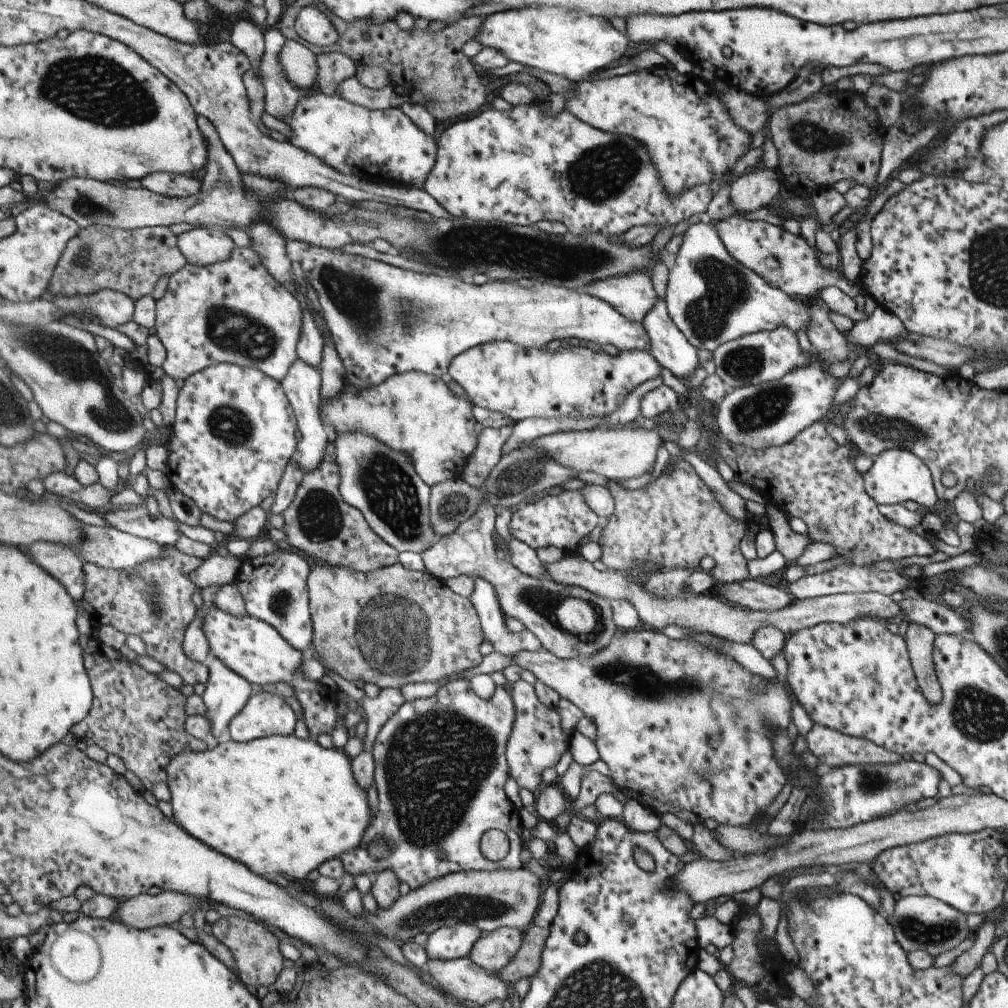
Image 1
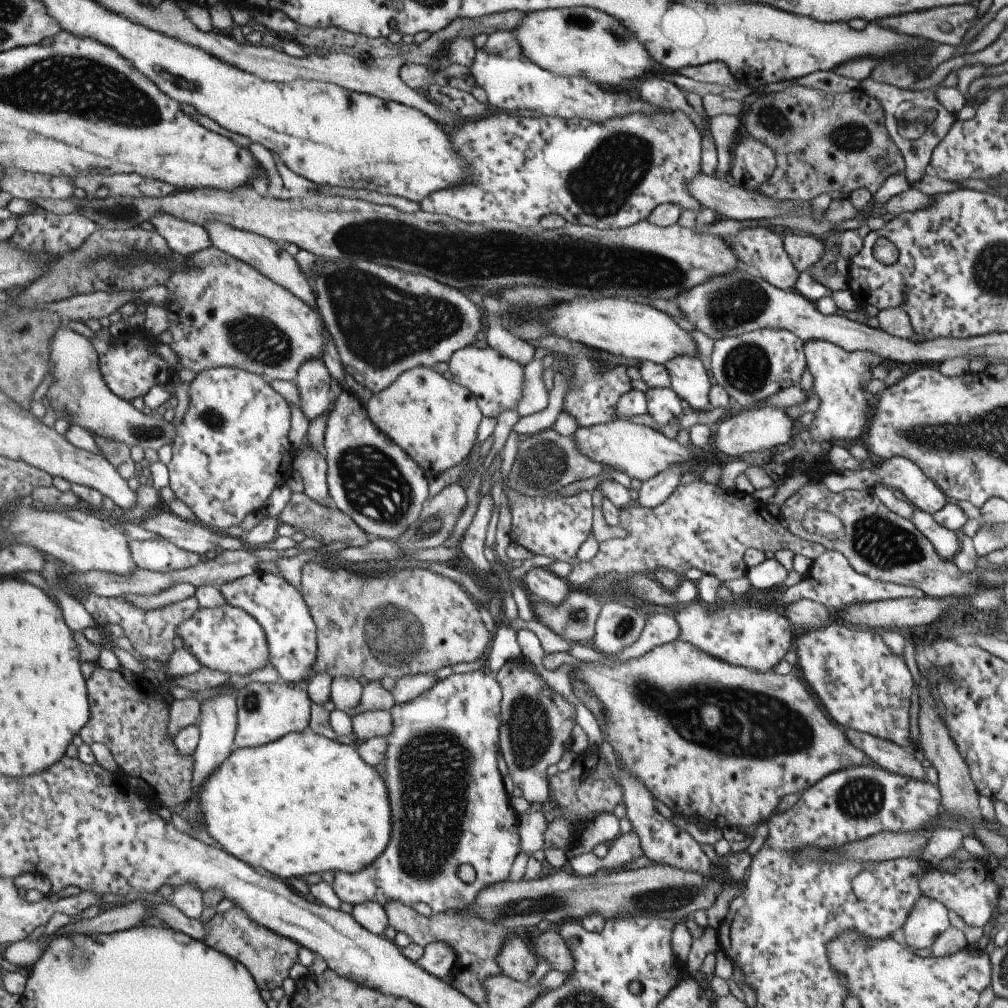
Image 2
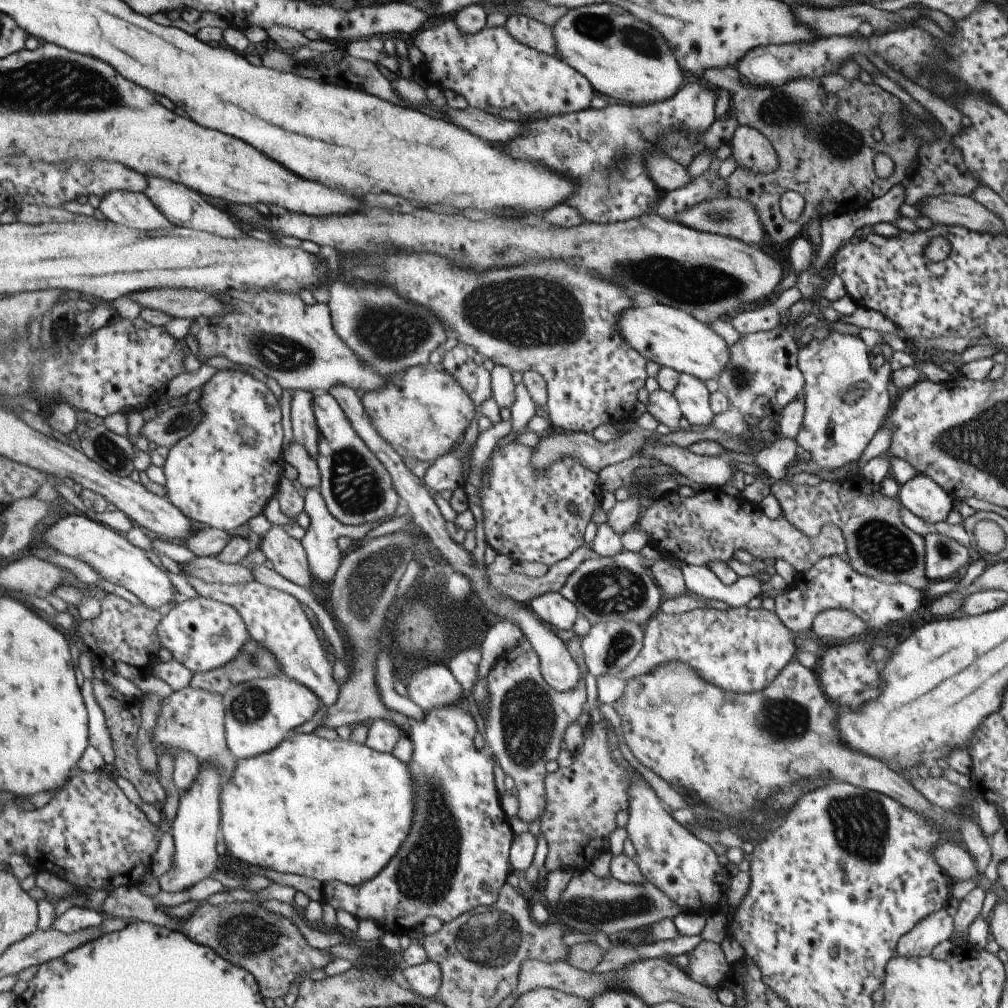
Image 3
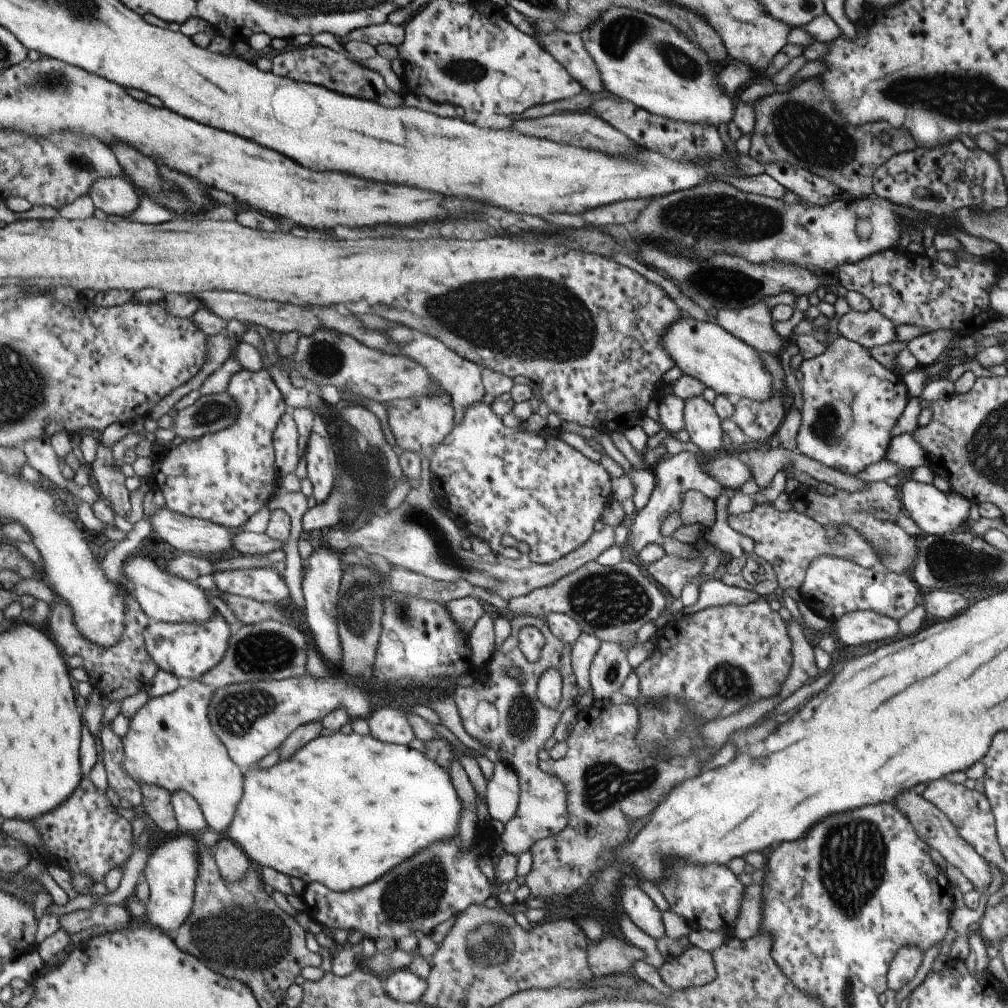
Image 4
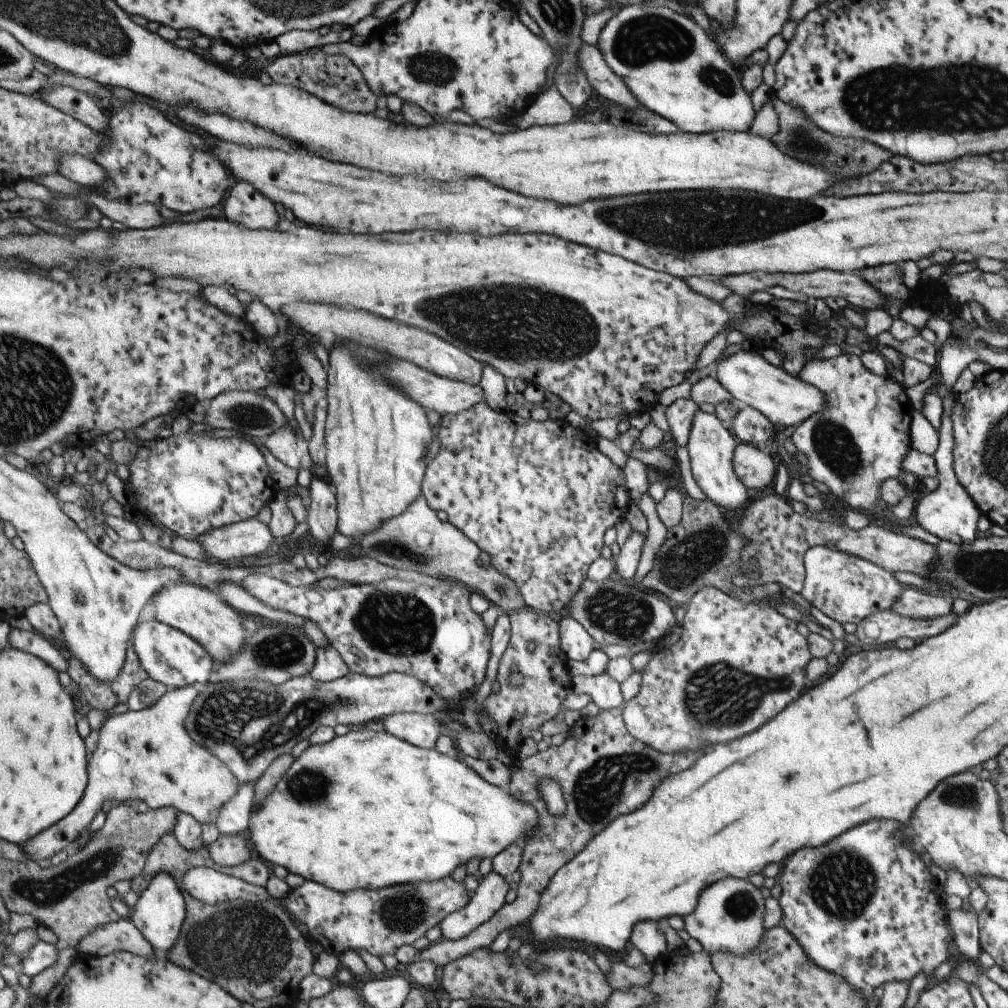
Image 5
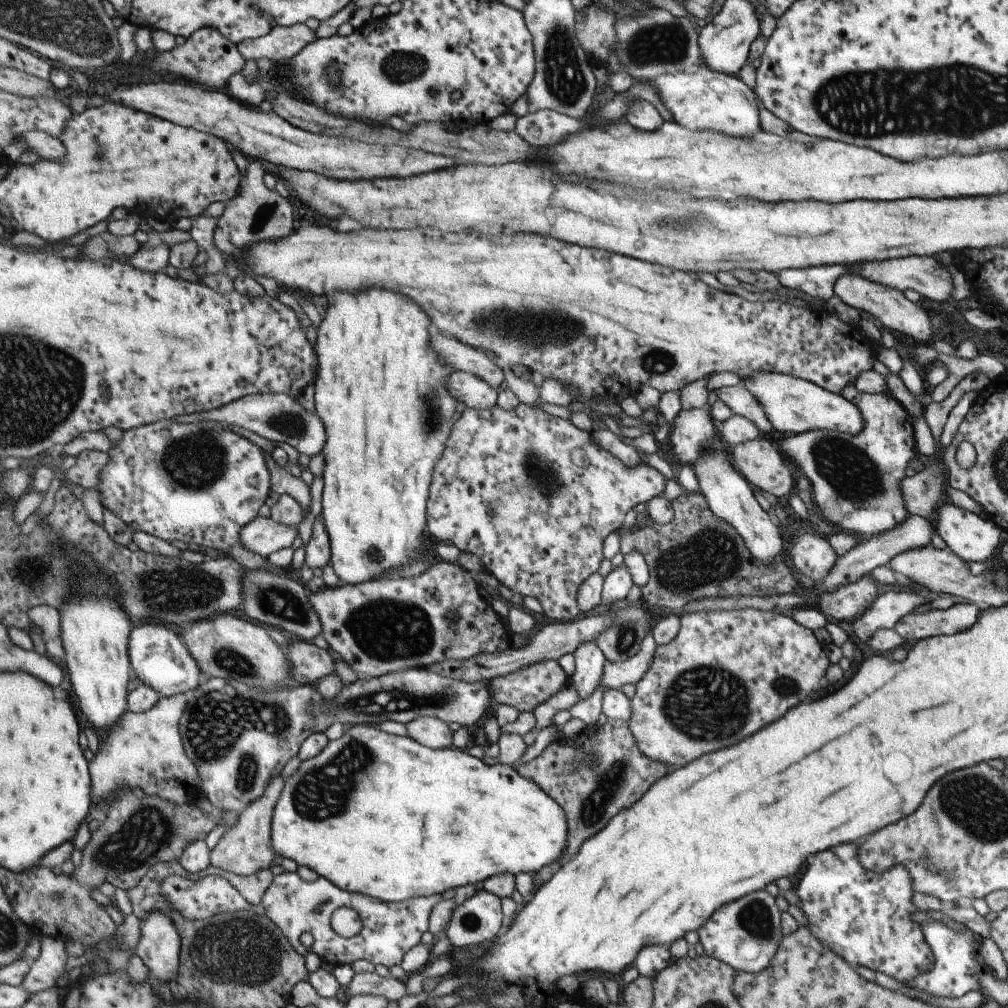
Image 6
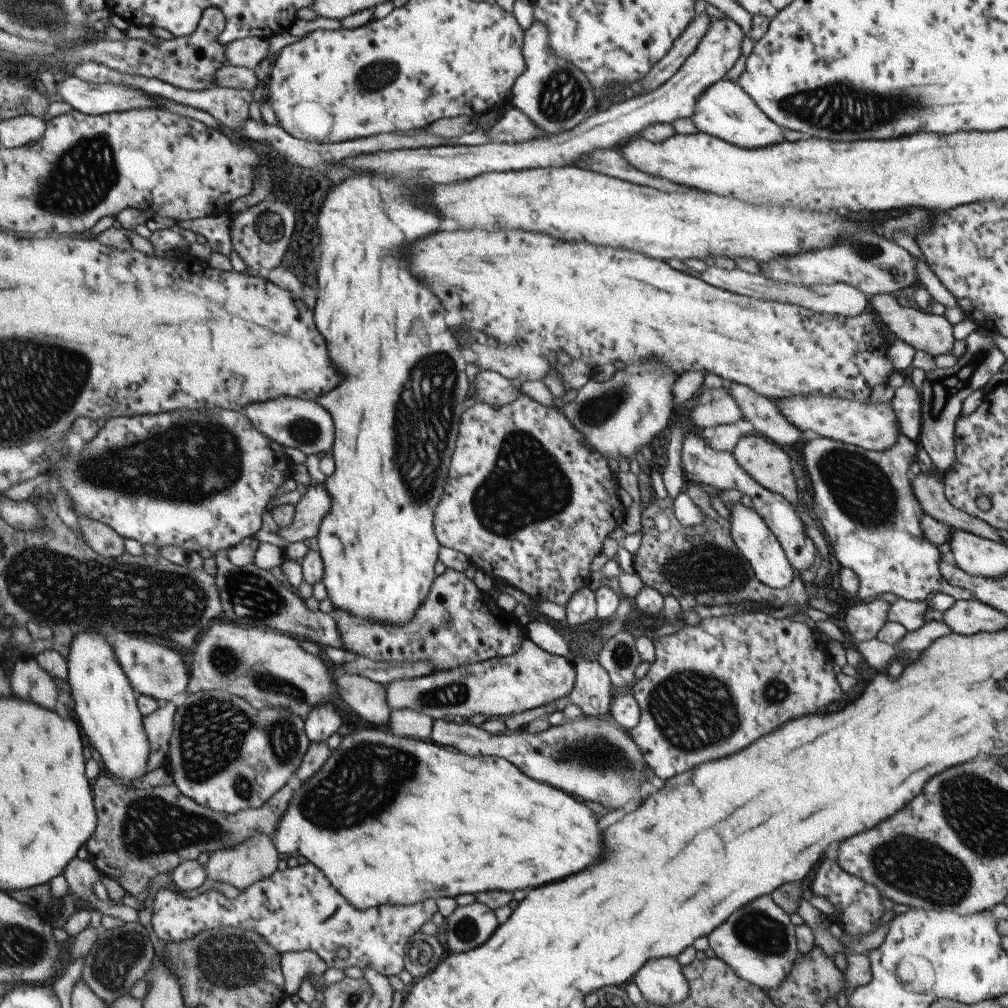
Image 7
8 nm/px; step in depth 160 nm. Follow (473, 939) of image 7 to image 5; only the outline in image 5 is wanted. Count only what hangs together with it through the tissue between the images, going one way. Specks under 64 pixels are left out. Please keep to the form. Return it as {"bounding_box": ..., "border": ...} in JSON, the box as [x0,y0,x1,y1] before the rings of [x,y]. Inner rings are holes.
{"bounding_box":[438,870,509,940],"border":[[[493,870],[488,872],[478,882],[467,904],[462,909],[449,913],[438,924],[441,938],[457,940],[489,920],[505,904],[509,881]]]}

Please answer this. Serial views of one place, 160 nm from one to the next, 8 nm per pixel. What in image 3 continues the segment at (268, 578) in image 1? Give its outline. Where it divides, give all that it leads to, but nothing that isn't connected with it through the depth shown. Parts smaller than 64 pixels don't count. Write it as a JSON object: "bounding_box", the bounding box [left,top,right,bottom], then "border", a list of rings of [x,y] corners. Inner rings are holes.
{"bounding_box":[158,555,339,707],"border":[[[159,555],[158,557],[169,572],[184,576],[199,597],[213,599],[232,606],[243,619],[249,638],[271,653],[278,668],[287,678],[314,691],[320,702],[327,707],[336,701],[339,686],[333,680],[332,666],[325,660],[321,644],[301,609],[302,604],[297,599],[287,592],[267,587],[257,581],[229,585],[206,583],[187,577],[180,570],[178,564],[170,558]]]}

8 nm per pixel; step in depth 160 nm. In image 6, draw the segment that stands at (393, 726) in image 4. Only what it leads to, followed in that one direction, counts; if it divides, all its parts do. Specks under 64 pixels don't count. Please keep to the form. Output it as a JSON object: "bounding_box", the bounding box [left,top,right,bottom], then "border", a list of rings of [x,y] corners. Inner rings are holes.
{"bounding_box":[405,716,451,749],"border":[[[420,716],[406,722],[405,735],[424,747],[442,749],[451,747],[451,734],[447,724],[435,717]]]}

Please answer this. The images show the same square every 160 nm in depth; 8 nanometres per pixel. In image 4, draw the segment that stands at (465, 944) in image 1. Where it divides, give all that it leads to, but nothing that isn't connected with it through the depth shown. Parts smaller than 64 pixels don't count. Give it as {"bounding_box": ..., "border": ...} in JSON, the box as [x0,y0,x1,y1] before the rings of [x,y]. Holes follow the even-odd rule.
{"bounding_box":[382,966,427,1003],"border":[[[405,966],[405,968],[395,969],[391,975],[383,980],[382,985],[390,999],[402,1003],[416,1003],[427,988],[427,981],[426,978],[413,974]]]}

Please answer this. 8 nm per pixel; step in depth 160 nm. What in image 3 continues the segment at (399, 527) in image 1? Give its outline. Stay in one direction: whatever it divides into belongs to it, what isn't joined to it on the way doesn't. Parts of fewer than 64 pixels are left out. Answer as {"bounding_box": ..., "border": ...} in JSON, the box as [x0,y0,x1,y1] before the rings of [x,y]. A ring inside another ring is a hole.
{"bounding_box":[311,394,398,526],"border":[[[331,394],[314,396],[311,407],[318,430],[315,459],[320,476],[318,489],[328,513],[341,524],[353,526],[391,518],[398,494],[383,463],[352,429]]]}

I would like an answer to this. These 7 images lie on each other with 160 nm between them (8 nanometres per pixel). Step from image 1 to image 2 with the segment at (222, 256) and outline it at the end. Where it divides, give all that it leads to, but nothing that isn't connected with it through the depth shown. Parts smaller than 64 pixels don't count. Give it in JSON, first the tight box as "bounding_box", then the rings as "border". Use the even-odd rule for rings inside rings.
{"bounding_box":[148,213,213,259],"border":[[[163,213],[150,217],[148,222],[155,227],[157,234],[166,240],[168,247],[178,258],[186,259],[189,255],[213,247],[208,232],[201,225]]]}

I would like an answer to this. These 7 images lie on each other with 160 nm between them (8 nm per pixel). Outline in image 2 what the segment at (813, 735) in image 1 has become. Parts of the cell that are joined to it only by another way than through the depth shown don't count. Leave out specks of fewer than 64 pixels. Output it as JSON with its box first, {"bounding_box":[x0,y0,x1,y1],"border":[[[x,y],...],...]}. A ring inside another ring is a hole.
{"bounding_box":[847,730,927,781],"border":[[[847,730],[847,742],[853,744],[853,748],[859,748],[873,765],[887,772],[927,781],[924,768],[913,757],[911,750],[904,746],[900,747],[891,741],[879,740],[867,734],[861,736],[859,732],[851,732],[851,730]]]}

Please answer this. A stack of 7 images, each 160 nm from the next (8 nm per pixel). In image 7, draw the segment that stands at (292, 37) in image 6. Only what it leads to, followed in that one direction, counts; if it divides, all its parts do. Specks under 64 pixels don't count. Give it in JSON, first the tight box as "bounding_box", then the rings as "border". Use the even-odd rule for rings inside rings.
{"bounding_box":[224,37,269,70],"border":[[[259,37],[235,39],[224,44],[224,55],[229,65],[250,68],[253,70],[257,63],[268,56],[269,41]]]}

